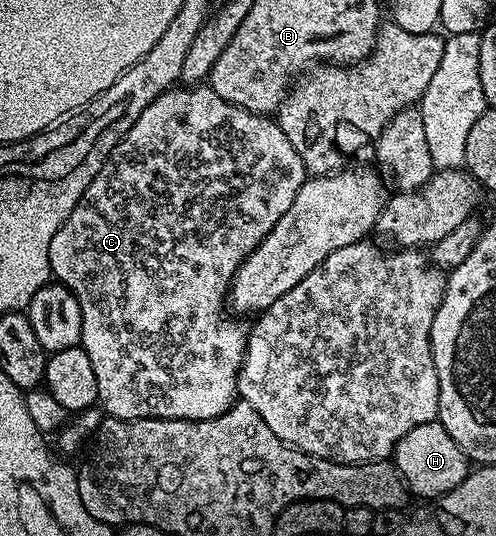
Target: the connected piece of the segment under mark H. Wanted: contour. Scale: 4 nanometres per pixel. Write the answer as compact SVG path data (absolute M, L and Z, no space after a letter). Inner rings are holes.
M438 419L425 422L402 436L395 445L393 463L408 489L414 495L416 492L417 495L424 496L427 502L434 501L456 488L469 471L466 454L461 450L461 446L457 446L457 442L453 442L449 430L445 430L445 426L439 423Z

